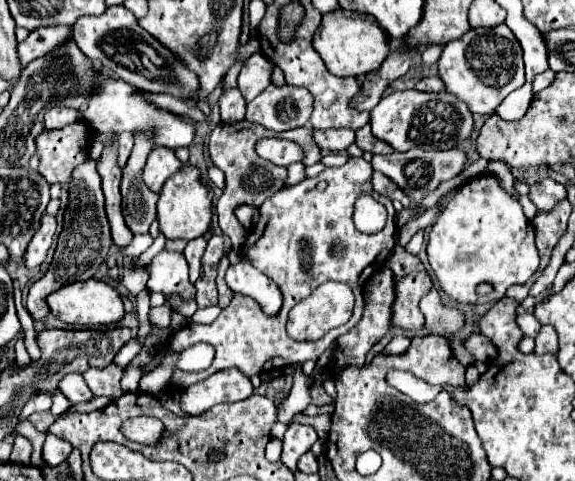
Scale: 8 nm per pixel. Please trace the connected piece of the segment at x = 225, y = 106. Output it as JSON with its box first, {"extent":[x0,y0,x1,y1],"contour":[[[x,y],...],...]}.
{"extent":[220,89,246,123],"contour":[[[232,89],[224,97],[220,97],[220,113],[222,113],[222,121],[226,121],[226,123],[236,123],[236,121],[244,119],[244,115],[246,115],[244,95],[238,89]]]}

